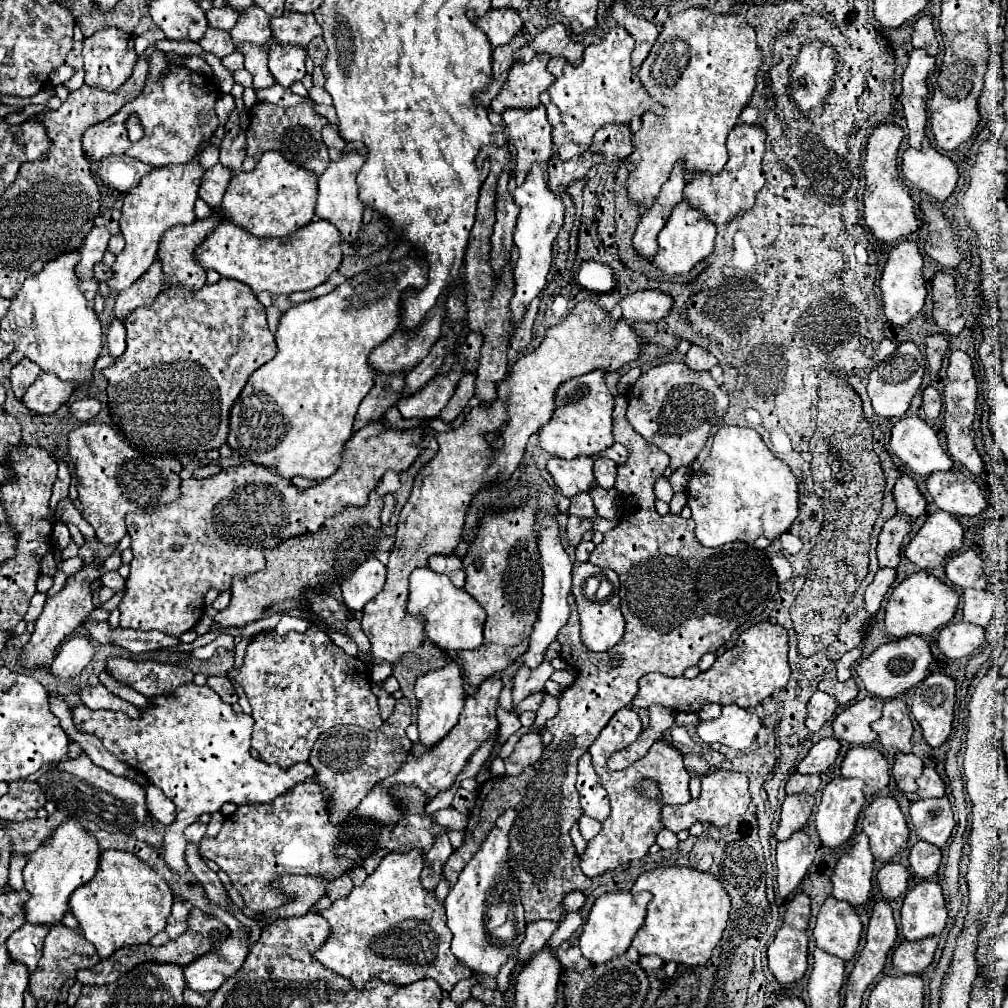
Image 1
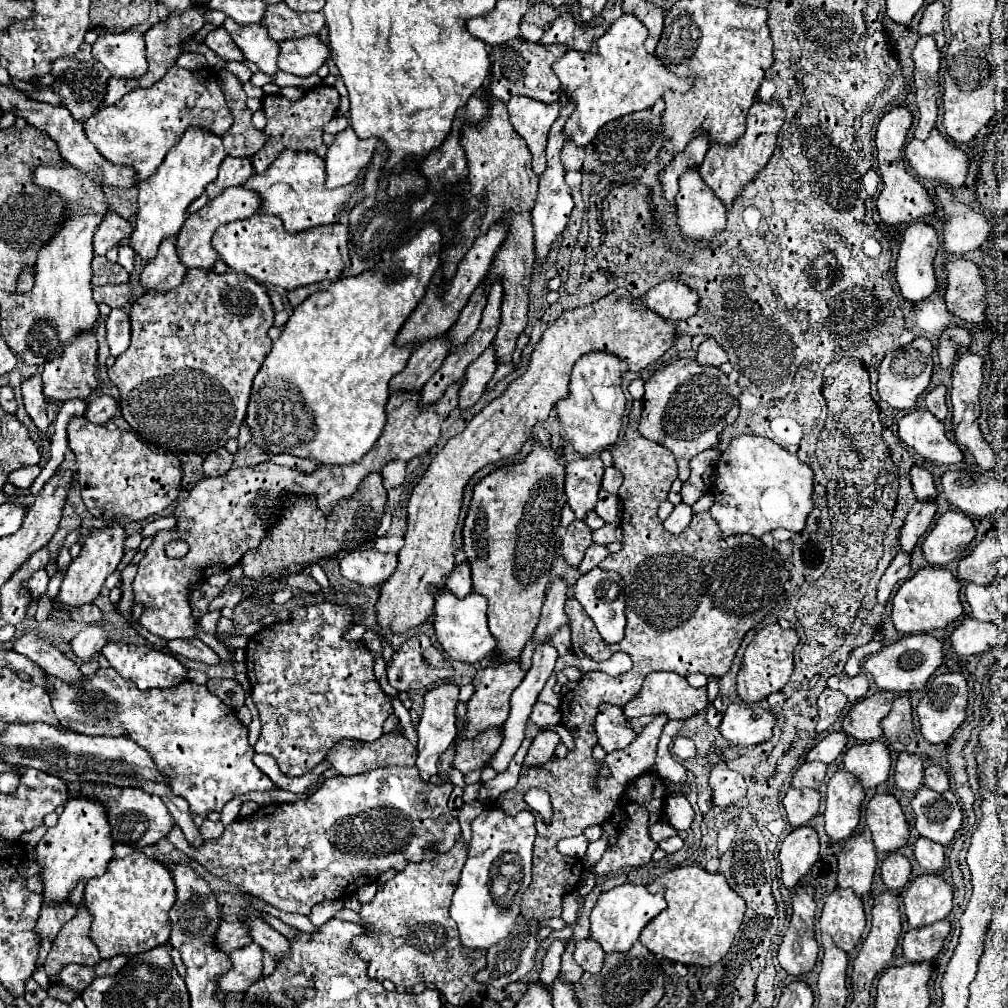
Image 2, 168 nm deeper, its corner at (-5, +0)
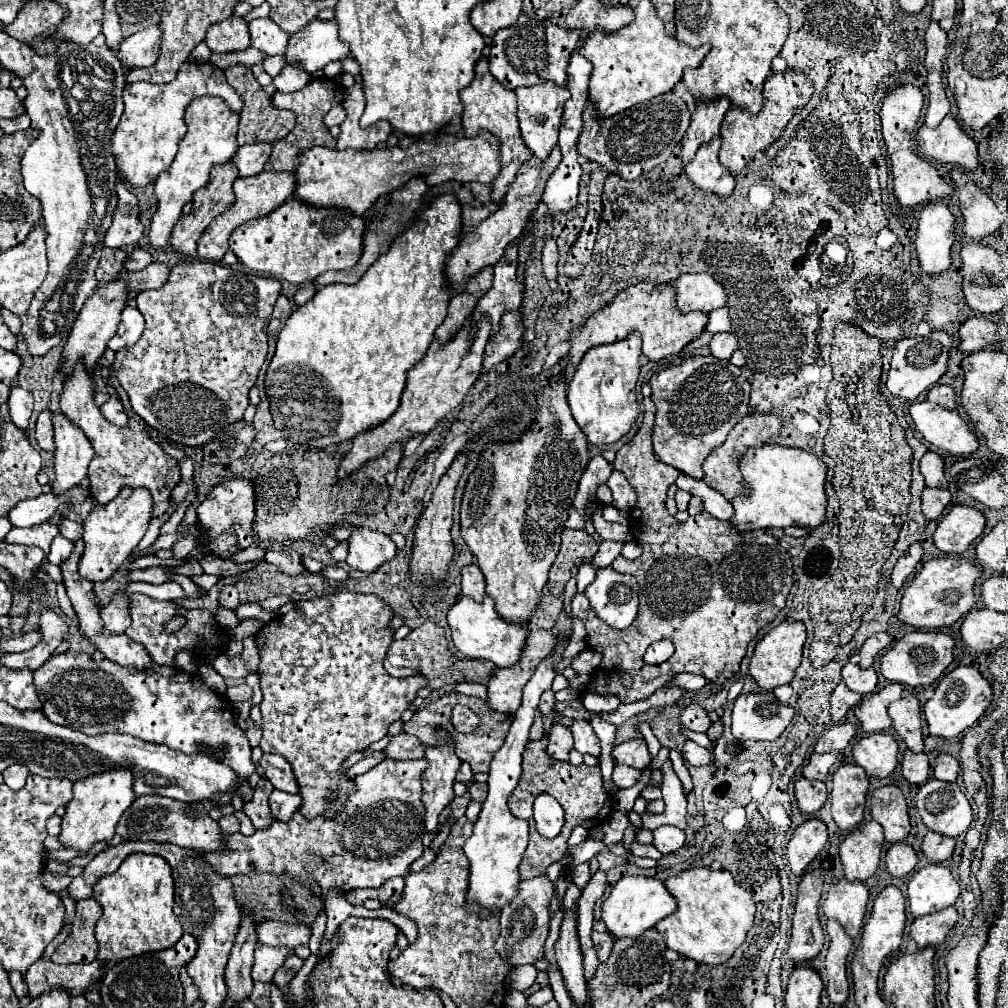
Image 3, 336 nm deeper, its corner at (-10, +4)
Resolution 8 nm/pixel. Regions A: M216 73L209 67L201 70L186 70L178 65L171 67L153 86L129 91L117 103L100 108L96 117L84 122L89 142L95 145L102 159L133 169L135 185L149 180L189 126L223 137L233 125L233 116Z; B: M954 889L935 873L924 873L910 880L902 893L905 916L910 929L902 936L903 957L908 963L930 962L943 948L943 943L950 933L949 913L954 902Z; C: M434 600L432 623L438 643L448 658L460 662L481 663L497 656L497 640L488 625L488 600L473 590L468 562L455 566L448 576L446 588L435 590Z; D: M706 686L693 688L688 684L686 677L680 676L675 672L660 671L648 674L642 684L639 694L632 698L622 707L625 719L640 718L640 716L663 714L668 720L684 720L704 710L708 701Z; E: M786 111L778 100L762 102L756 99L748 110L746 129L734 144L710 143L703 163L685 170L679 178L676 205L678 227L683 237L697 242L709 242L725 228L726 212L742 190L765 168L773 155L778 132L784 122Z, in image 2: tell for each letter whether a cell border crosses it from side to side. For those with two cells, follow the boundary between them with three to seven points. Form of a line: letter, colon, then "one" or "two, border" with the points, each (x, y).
A: one
B: two, border (947, 918), (944, 917), (928, 925), (910, 928)
C: two, border (446, 588), (461, 598), (473, 591)
D: one
E: two, border (700, 165), (698, 168), (700, 176), (726, 207)

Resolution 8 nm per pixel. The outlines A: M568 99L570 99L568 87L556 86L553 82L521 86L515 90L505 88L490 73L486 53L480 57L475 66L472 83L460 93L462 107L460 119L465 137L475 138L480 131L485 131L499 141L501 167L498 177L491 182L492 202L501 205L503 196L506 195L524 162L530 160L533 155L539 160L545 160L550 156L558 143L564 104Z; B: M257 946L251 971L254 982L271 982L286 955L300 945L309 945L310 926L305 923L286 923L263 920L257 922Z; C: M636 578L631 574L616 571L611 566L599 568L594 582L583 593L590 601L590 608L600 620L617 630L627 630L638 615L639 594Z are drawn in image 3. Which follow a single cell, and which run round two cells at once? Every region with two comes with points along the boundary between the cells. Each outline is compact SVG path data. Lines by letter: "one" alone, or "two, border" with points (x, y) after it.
A: two, border (515, 90), (516, 117), (521, 138), (533, 154)
B: two, border (257, 943), (260, 942), (274, 946), (286, 945), (292, 949)
C: one

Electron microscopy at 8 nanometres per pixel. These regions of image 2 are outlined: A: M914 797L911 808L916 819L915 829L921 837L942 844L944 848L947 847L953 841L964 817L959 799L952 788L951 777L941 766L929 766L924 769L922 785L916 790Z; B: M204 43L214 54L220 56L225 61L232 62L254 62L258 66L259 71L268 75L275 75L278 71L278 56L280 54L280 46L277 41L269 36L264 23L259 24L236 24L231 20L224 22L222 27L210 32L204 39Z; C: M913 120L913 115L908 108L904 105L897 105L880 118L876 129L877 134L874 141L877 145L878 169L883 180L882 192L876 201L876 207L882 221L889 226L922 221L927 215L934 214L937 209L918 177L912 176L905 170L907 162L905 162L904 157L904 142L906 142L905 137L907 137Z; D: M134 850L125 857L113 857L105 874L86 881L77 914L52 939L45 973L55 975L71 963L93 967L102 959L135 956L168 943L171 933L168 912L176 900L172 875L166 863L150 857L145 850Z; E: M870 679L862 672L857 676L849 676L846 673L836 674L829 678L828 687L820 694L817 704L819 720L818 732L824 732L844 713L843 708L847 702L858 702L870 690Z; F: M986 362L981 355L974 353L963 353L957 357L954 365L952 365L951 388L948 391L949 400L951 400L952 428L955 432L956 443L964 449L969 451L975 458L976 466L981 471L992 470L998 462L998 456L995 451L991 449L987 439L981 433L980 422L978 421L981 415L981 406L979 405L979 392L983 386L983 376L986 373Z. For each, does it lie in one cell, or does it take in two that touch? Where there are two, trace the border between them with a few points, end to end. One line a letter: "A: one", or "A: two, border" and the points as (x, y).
A: two, border (922, 785), (926, 785), (939, 792), (951, 788)
B: two, border (223, 25), (234, 43), (245, 60)
C: one
D: two, border (82, 905), (92, 915), (89, 936), (96, 946), (101, 959)
E: two, border (827, 687), (841, 691), (849, 700)
F: one

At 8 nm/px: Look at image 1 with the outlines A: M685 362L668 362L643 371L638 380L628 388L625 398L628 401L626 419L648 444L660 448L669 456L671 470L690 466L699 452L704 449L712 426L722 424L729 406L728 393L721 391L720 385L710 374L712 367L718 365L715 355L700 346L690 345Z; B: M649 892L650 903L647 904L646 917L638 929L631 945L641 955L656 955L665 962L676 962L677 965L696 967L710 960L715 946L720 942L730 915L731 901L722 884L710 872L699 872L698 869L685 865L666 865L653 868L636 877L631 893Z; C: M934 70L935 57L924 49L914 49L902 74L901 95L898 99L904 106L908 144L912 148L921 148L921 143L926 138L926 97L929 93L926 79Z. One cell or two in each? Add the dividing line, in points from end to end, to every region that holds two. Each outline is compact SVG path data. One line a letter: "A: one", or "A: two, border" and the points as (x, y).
A: two, border (684, 363), (692, 369), (708, 371)
B: one
C: one

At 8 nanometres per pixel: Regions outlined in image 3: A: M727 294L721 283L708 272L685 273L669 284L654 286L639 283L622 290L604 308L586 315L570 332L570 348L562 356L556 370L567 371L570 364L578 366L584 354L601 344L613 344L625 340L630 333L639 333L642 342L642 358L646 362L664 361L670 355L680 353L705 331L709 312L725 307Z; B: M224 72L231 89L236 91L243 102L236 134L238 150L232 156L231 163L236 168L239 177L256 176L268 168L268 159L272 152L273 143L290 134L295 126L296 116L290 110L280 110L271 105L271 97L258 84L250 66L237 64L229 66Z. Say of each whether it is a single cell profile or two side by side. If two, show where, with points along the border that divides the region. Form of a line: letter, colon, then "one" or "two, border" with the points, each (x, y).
A: two, border (670, 283), (674, 290), (675, 306), (680, 311), (696, 310), (708, 314)
B: two, border (272, 144), (260, 141), (238, 147)

